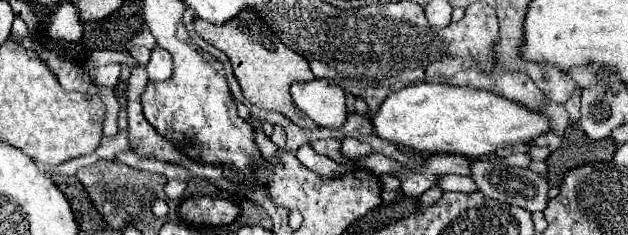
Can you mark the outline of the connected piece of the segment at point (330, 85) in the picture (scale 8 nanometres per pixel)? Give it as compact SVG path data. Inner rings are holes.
M332 79L294 83L290 93L298 109L320 127L338 129L348 117L344 91Z

